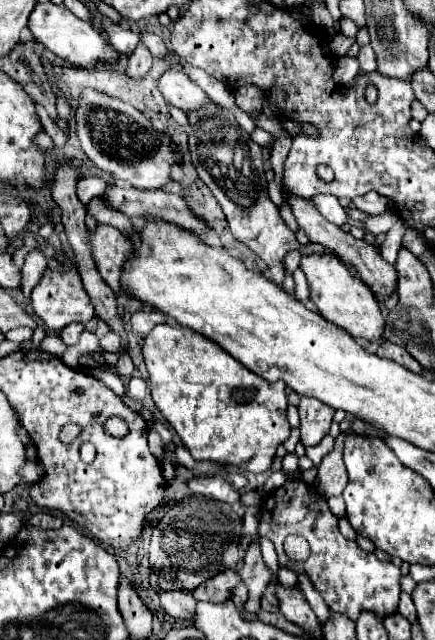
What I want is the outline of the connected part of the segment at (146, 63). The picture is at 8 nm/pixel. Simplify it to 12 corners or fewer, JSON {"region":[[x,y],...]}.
{"region":[[139,44],[127,60],[125,74],[133,80],[145,78],[153,56]]}

